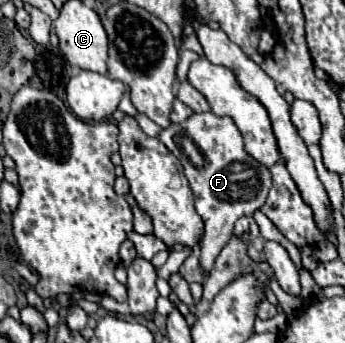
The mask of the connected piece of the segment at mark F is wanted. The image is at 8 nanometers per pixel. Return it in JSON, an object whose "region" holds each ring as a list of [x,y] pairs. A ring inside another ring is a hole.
{"region":[[[213,112],[193,114],[183,124],[171,124],[165,128],[159,136],[159,140],[179,158],[183,164],[185,176],[191,184],[191,190],[195,194],[195,210],[199,212],[203,220],[203,236],[201,236],[201,272],[203,276],[209,276],[213,270],[215,258],[225,248],[225,244],[233,236],[233,224],[241,216],[251,216],[255,210],[259,210],[267,194],[271,190],[271,174],[265,168],[265,178],[259,178],[261,164],[251,158],[243,148],[243,138],[231,118],[215,116]],[[185,142],[191,142],[197,152],[203,156],[203,164],[195,166],[189,154],[185,152]]]}

